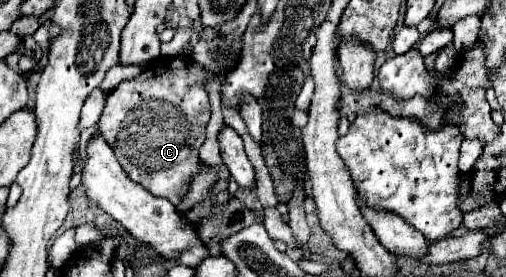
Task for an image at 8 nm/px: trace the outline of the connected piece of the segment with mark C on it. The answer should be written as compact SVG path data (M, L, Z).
M160 58L138 78L120 82L106 100L98 128L114 150L130 180L140 182L150 194L170 200L174 206L190 190L190 178L198 174L200 146L206 140L210 102L202 78L208 72L188 58Z

